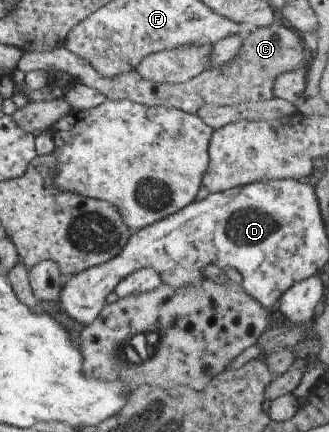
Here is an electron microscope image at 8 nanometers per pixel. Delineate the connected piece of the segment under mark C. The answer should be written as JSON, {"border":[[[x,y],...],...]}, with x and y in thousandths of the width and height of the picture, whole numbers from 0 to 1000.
{"border":[[[839,46],[815,60],[784,63],[769,74],[757,74],[733,93],[726,120],[696,141],[620,160],[590,181],[571,183],[565,192],[517,194],[447,188],[410,160],[343,178],[319,178],[301,174],[301,167],[292,167],[271,144],[252,141],[191,106],[164,109],[134,120],[109,116],[103,123],[67,123],[49,157],[79,171],[97,162],[155,162],[158,167],[185,162],[216,174],[225,188],[301,208],[328,231],[389,229],[447,248],[492,243],[596,266],[596,255],[608,250],[608,243],[626,238],[657,245],[711,245],[754,234],[821,231],[830,227],[824,199],[839,176],[860,167],[924,157],[930,141],[930,127],[906,83],[881,65],[869,65]]]}

